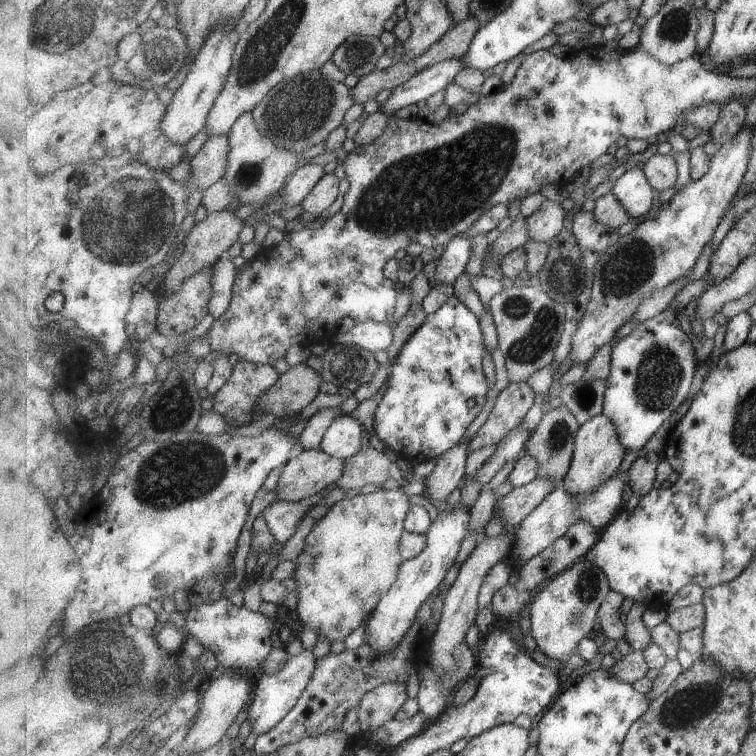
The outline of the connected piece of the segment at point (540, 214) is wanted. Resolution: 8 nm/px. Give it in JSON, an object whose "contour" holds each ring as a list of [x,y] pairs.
{"contour":[[[546,199],[526,221],[531,240],[550,243],[565,228],[565,208],[559,200]]]}

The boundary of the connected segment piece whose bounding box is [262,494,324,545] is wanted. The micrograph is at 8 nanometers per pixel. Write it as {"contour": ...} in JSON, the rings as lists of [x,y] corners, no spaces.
{"contour":[[[318,494],[301,502],[287,502],[277,498],[276,501],[264,509],[262,515],[265,517],[278,545],[283,545],[297,532],[299,522],[302,522],[305,514],[313,506],[321,504],[323,497]]]}

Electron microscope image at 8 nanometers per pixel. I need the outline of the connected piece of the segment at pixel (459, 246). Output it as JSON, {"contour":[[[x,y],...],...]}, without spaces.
{"contour":[[[462,234],[456,236],[447,246],[435,266],[434,286],[451,285],[461,274],[466,273],[469,260],[473,256],[473,242]]]}

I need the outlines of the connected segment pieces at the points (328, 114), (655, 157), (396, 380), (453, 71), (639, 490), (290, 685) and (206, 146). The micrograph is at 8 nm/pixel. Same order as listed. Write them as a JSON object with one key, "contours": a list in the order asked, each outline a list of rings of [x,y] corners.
{"contours":[[[[307,72],[278,84],[252,112],[261,134],[279,148],[300,154],[317,144],[325,144],[329,135],[343,124],[347,110],[355,104],[351,88],[327,79],[318,72]]],[[[650,152],[642,169],[656,191],[663,192],[677,184],[677,162],[673,153],[661,155]]],[[[451,296],[441,310],[427,315],[423,326],[399,352],[399,358],[389,361],[391,372],[383,400],[375,412],[373,433],[384,442],[385,447],[411,464],[438,459],[457,446],[467,434],[471,422],[483,410],[487,392],[492,388],[483,372],[483,358],[487,349],[482,321],[457,296]]],[[[444,60],[433,67],[426,68],[411,78],[397,86],[392,91],[390,97],[380,105],[380,109],[387,116],[395,116],[395,112],[405,106],[417,104],[421,100],[427,100],[436,92],[445,91],[445,88],[454,82],[457,74],[465,67],[465,62],[461,60]]],[[[651,451],[636,459],[627,470],[628,484],[637,496],[643,498],[657,486],[658,466],[661,462],[659,454]]],[[[302,650],[302,653],[296,656],[291,655],[283,669],[274,674],[263,674],[258,680],[255,689],[255,700],[252,700],[251,708],[248,708],[246,721],[253,733],[258,736],[271,732],[274,726],[277,726],[291,709],[299,702],[301,694],[311,684],[313,673],[315,672],[317,658],[314,650]]],[[[210,136],[191,159],[191,177],[184,183],[188,189],[206,191],[224,178],[228,154],[231,150],[228,136]]]]}

